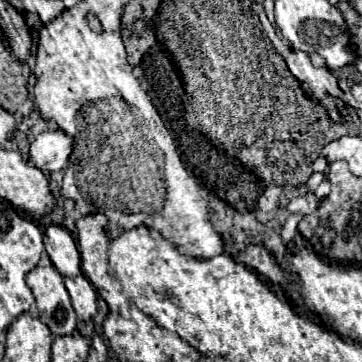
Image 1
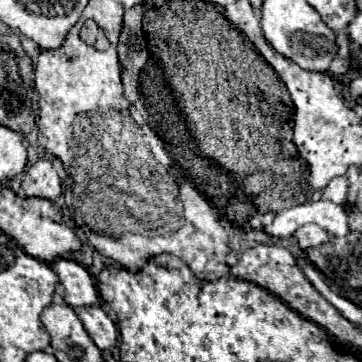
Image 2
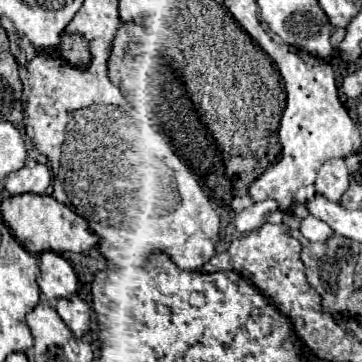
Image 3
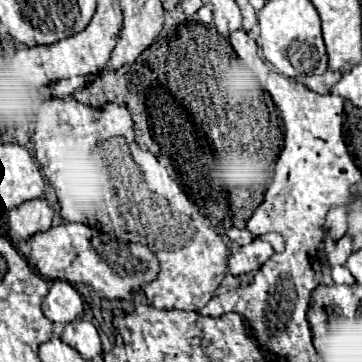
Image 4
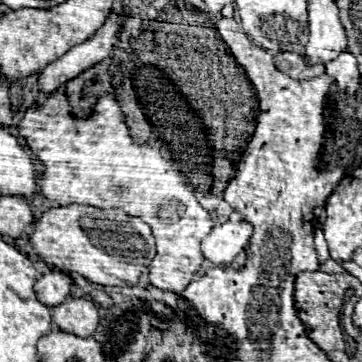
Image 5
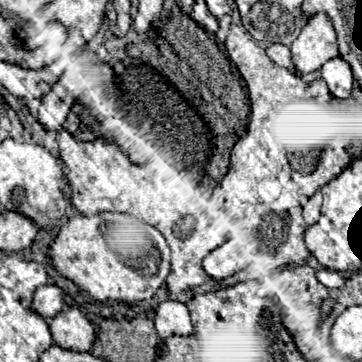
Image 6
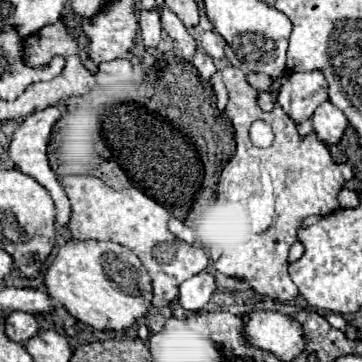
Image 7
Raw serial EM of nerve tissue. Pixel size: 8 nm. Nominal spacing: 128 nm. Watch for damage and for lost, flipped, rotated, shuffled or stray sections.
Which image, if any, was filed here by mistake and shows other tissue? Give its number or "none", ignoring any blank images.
none

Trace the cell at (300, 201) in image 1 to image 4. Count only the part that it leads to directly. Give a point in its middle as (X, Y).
(342, 275)

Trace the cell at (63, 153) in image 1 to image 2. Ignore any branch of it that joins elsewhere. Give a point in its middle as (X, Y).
(42, 179)

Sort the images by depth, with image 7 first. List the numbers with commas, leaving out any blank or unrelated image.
7, 6, 5, 4, 3, 2, 1

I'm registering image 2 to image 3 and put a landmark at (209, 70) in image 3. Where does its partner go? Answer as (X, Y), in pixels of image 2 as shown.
(206, 88)

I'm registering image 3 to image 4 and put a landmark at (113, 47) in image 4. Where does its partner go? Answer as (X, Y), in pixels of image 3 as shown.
(103, 28)

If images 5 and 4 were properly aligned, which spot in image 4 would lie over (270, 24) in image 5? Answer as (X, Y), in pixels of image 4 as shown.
(284, 50)

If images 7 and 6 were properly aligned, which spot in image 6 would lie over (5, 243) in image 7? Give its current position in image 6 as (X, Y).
(25, 226)

